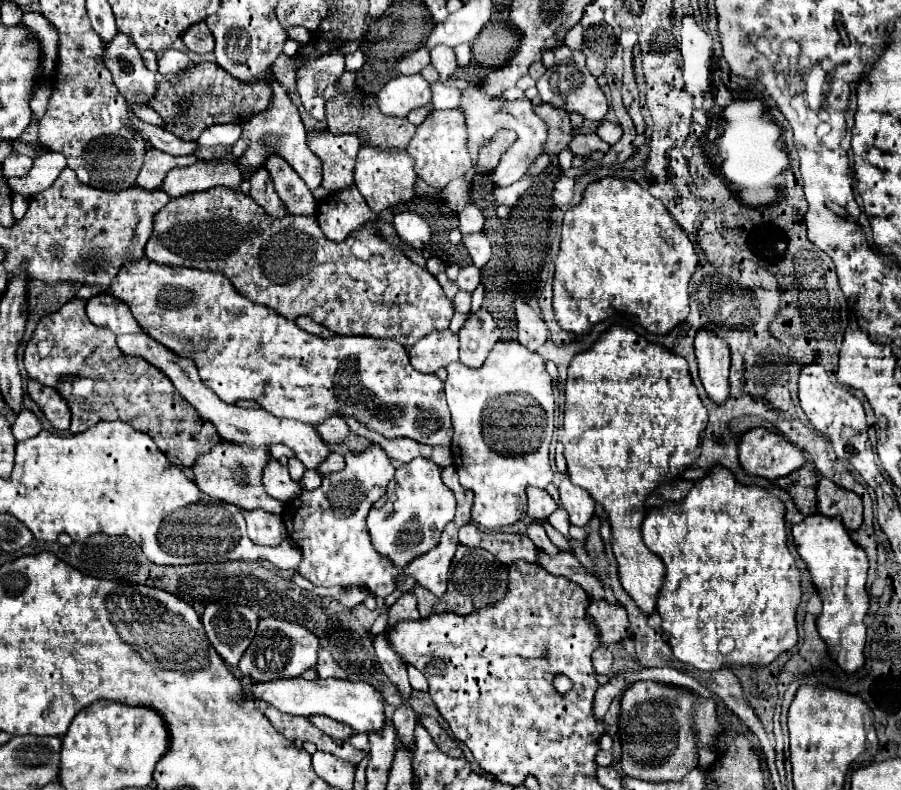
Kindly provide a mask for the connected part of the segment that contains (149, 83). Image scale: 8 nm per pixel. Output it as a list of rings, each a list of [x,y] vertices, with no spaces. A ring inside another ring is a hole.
[[[118,32],[114,40],[104,46],[104,64],[112,72],[114,84],[128,104],[148,104],[152,92],[156,92],[156,74],[144,66],[142,56],[132,42],[130,36]]]

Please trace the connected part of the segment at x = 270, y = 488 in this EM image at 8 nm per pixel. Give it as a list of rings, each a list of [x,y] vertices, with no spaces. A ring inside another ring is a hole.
[[[270,460],[264,466],[262,484],[266,488],[266,494],[280,502],[292,502],[302,492],[300,482],[294,482],[288,474],[288,466],[280,464],[278,460]]]

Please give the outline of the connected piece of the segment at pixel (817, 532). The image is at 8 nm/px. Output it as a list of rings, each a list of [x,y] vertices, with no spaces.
[[[810,514],[800,524],[792,526],[792,538],[824,602],[824,610],[818,616],[818,632],[828,644],[828,652],[840,664],[840,668],[844,668],[846,672],[854,672],[864,664],[864,616],[870,604],[866,592],[866,554],[858,544],[852,542],[838,516],[828,518],[822,514]]]

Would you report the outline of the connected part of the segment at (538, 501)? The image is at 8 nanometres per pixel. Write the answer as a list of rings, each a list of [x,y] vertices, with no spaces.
[[[528,488],[528,516],[530,518],[548,518],[556,510],[556,502],[546,490]]]

